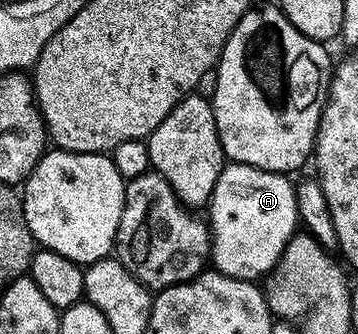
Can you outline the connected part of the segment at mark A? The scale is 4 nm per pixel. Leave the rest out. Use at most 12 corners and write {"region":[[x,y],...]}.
{"region":[[224,164],[211,261],[255,281],[299,225],[284,174]]}

